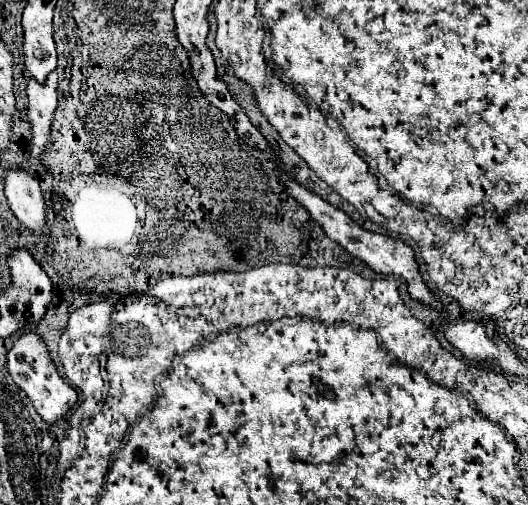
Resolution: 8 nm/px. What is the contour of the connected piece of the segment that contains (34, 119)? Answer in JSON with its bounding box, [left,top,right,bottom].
[26,73,58,159]

